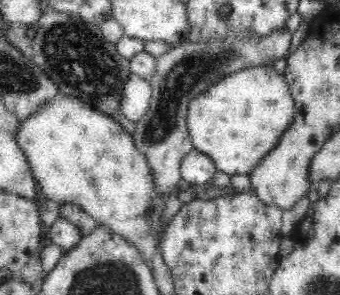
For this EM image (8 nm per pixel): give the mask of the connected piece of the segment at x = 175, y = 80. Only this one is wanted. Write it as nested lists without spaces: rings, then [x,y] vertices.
[[[280,26],[272,34],[261,36],[260,39],[258,36],[254,39],[253,32],[246,30],[237,38],[227,36],[226,39],[204,43],[184,42],[156,58],[156,70],[150,78],[152,98],[148,112],[136,122],[132,140],[138,152],[144,155],[150,165],[157,194],[169,196],[177,190],[176,184],[182,178],[179,171],[182,157],[195,149],[185,123],[191,100],[233,72],[271,64],[273,60],[285,58],[290,50],[292,38],[293,34],[286,26]]]

